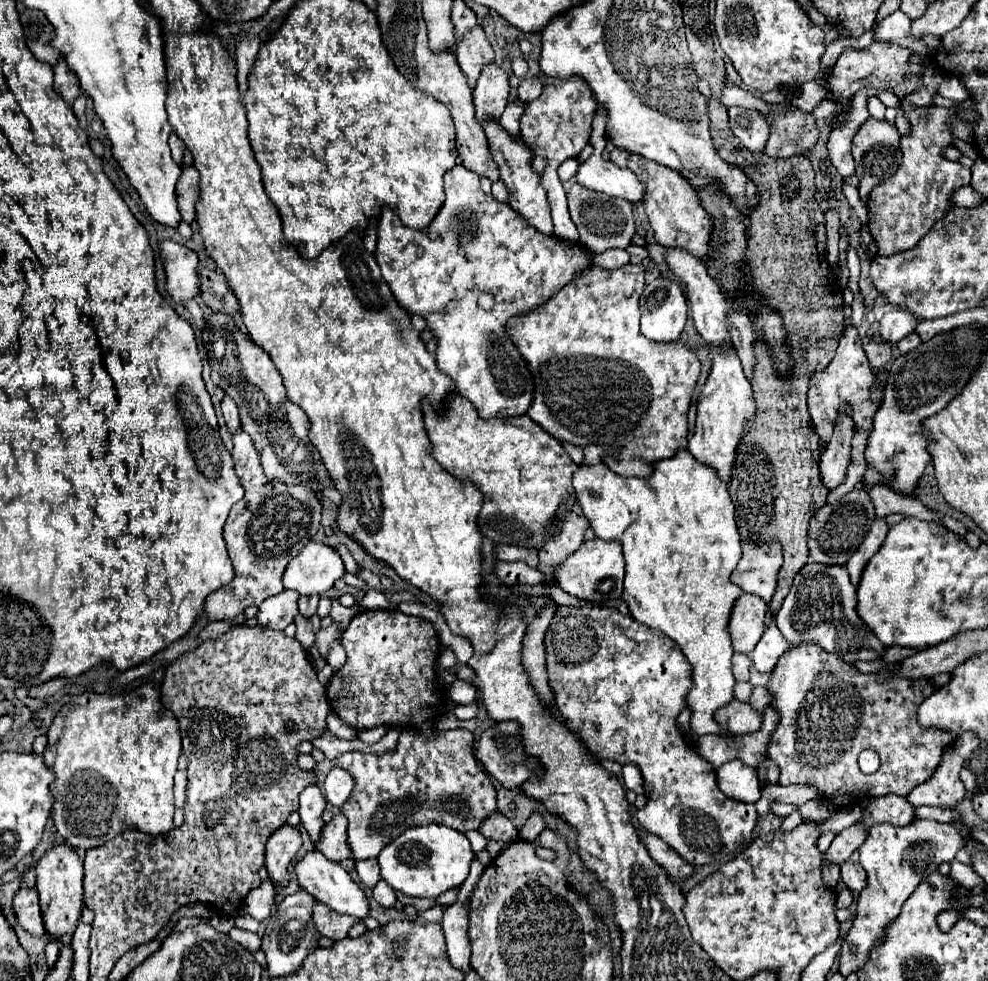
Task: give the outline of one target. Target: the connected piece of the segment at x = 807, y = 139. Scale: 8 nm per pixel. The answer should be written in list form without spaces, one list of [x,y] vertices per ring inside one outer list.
[[[791,109],[773,123],[771,137],[765,147],[765,155],[773,159],[791,157],[793,153],[801,153],[813,147],[817,141],[817,135],[819,131],[815,127],[813,115],[801,109]]]

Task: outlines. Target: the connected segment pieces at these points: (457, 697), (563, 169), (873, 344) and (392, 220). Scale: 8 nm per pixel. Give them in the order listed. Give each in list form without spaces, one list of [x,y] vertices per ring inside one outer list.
[[[457,679],[451,687],[449,687],[449,697],[459,703],[459,705],[469,705],[469,703],[477,703],[477,687]]]
[[[569,159],[569,161],[563,161],[561,167],[559,167],[559,179],[561,181],[569,181],[577,175],[577,167],[579,167],[579,161],[577,159]]]
[[[867,341],[863,345],[873,371],[881,371],[891,361],[891,345],[885,341]]]
[[[455,165],[445,173],[445,195],[445,203],[425,229],[405,227],[389,207],[383,207],[377,225],[375,259],[399,305],[411,315],[423,317],[433,331],[433,339],[437,339],[437,367],[453,379],[457,393],[469,399],[483,419],[525,415],[533,401],[533,375],[507,335],[507,321],[521,313],[531,313],[547,297],[573,283],[593,265],[593,253],[577,241],[565,241],[533,229],[507,203],[485,195],[479,187],[479,175],[463,165]]]

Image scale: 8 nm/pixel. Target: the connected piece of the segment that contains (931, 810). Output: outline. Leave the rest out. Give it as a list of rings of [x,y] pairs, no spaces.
[[[915,807],[915,813],[921,819],[933,819],[939,823],[951,823],[960,820],[960,815],[955,809],[941,809],[941,807]]]

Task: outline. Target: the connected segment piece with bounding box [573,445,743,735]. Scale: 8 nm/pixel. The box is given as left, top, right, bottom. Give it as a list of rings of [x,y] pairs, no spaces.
[[[587,445],[583,453],[585,459],[573,475],[577,501],[599,539],[617,539],[623,543],[627,565],[623,599],[629,605],[631,617],[671,637],[693,665],[693,689],[687,695],[687,705],[693,711],[691,731],[697,735],[729,735],[729,731],[719,727],[713,719],[713,713],[733,699],[733,647],[727,623],[735,599],[743,593],[729,581],[731,571],[741,559],[741,539],[735,527],[735,507],[727,493],[727,483],[719,479],[713,467],[697,461],[685,447],[681,447],[671,459],[653,463],[653,473],[645,479],[615,475],[603,461],[605,453],[613,453],[613,449],[605,449],[603,445]]]

